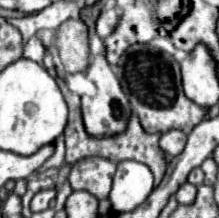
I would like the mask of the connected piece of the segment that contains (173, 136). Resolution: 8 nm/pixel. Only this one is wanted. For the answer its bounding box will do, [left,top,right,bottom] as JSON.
[160,130,186,156]

